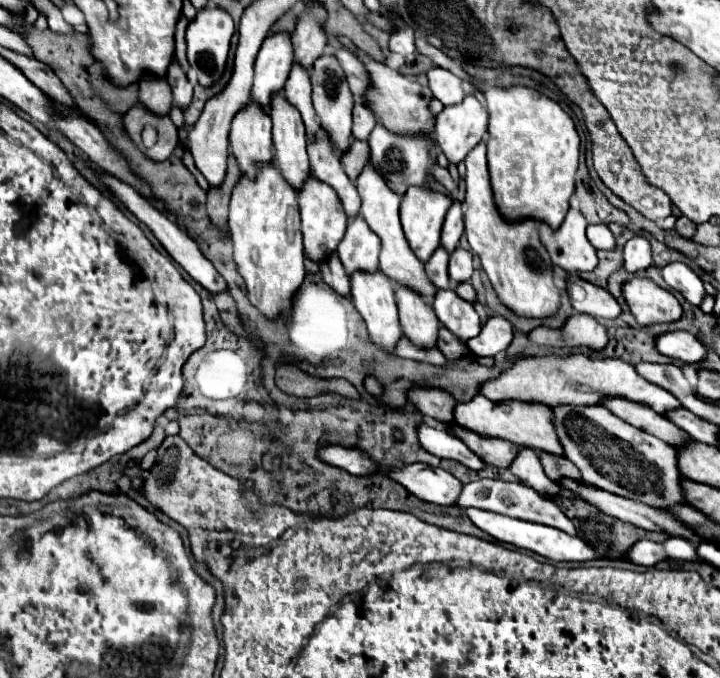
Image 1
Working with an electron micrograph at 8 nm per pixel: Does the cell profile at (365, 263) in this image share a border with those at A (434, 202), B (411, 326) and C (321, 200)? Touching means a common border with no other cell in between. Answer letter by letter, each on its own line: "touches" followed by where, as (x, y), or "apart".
A: apart
B: apart
C: touches (343, 235)

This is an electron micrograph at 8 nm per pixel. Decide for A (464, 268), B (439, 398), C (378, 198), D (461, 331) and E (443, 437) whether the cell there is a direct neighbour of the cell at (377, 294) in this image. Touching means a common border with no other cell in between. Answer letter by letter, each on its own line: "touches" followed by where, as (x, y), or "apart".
A: apart
B: apart
C: touches (387, 276)
D: apart
E: apart

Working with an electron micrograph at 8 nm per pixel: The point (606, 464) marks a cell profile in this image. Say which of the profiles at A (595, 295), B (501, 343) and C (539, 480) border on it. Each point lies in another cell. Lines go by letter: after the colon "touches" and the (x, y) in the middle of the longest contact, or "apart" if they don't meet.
A: apart
B: apart
C: apart

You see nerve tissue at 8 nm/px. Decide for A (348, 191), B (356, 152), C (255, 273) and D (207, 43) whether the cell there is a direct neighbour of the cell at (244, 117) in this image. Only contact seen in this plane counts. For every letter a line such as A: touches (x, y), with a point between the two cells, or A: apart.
A: apart
B: apart
C: touches (255, 169)
D: apart

